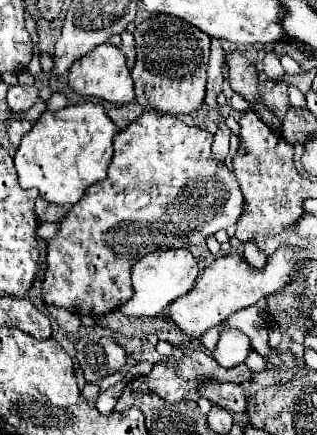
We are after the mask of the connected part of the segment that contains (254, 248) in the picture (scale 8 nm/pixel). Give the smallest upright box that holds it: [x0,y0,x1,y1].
[243,242,266,271]

